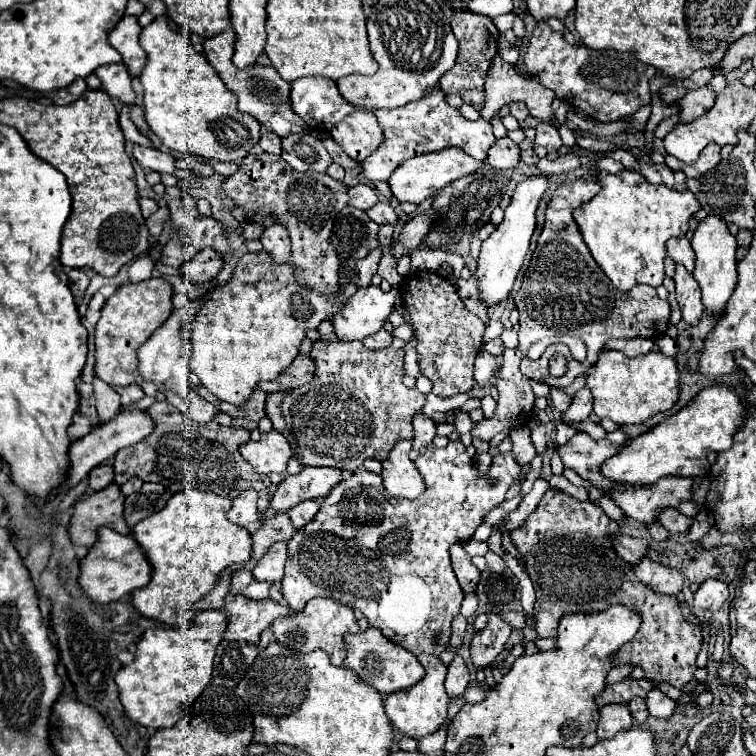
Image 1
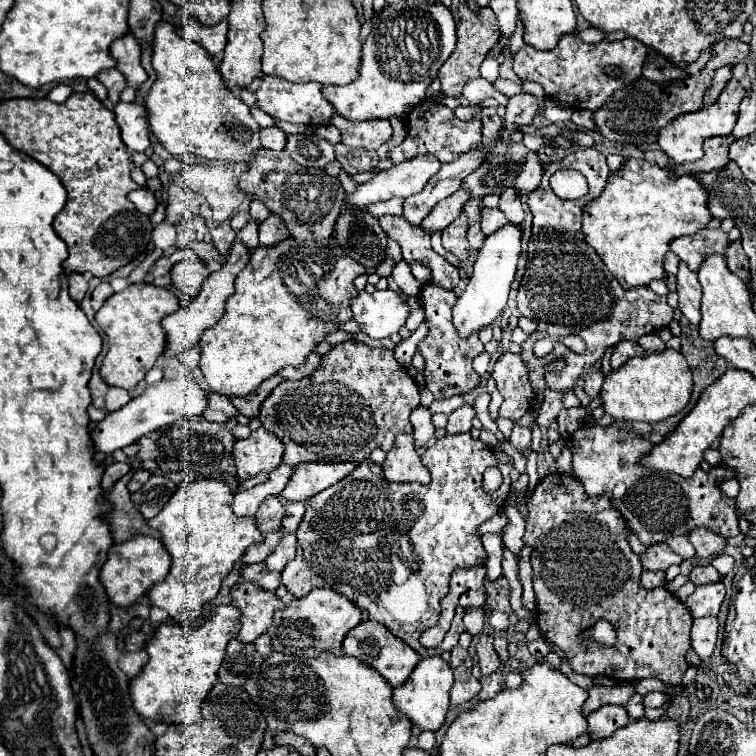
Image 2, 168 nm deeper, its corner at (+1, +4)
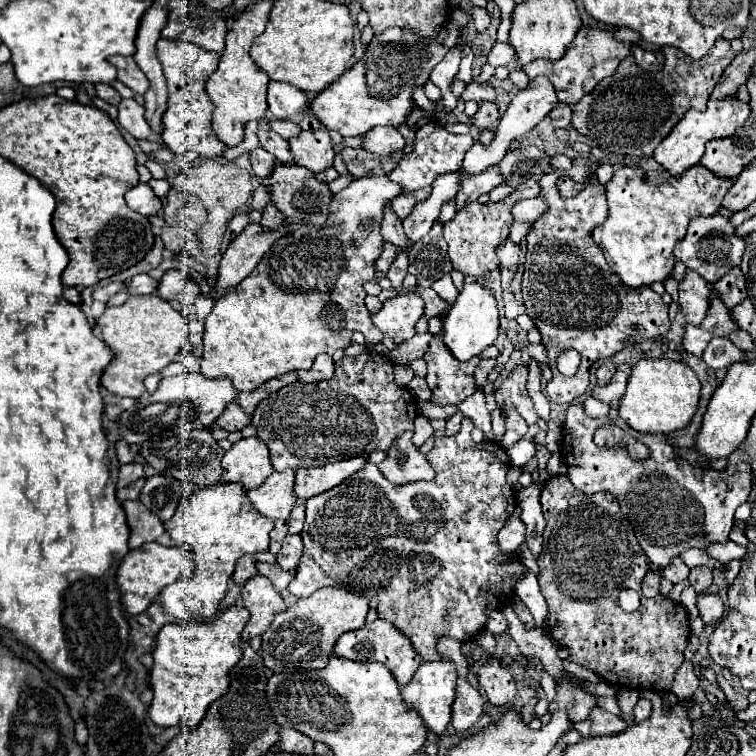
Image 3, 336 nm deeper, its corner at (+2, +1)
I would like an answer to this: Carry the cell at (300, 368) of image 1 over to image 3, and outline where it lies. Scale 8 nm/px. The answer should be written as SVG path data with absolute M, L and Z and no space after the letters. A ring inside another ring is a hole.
M318 354L318 358L314 360L310 370L298 370L296 372L298 378L302 382L320 382L320 380L328 380L334 374L334 360L328 354Z

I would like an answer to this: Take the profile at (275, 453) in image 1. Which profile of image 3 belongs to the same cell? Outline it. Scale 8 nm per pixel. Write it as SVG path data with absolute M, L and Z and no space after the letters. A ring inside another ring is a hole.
M256 436L238 440L224 454L222 468L228 482L238 482L246 490L260 486L270 476L270 472L274 472L270 462L270 450Z

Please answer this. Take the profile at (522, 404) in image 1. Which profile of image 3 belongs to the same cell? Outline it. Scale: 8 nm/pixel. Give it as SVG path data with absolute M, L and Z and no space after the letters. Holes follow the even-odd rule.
M520 364L516 366L508 378L500 384L500 388L494 392L494 398L498 402L498 408L500 410L510 410L510 408L516 408L520 412L520 416L528 422L528 424L534 424L538 420L538 414L532 406L532 400L528 396L526 389L526 383L528 378L528 366L526 364Z

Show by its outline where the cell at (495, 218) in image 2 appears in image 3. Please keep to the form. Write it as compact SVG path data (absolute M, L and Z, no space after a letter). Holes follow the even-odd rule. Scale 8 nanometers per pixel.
M540 196L530 200L520 200L518 204L512 206L512 216L516 222L534 222L534 218L538 218L544 208L546 202Z

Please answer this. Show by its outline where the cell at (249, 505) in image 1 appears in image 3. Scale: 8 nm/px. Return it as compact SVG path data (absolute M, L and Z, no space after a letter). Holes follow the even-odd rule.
M294 470L274 472L262 486L248 490L246 496L254 506L254 510L258 510L258 514L272 520L288 518L292 506L296 504L292 486L294 486Z

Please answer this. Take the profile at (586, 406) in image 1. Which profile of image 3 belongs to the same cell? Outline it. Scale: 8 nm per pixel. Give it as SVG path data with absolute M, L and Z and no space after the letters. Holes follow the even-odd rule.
M604 362L604 364L596 370L596 384L598 384L598 386L606 386L606 384L610 382L610 378L612 378L614 372L616 372L614 362Z

